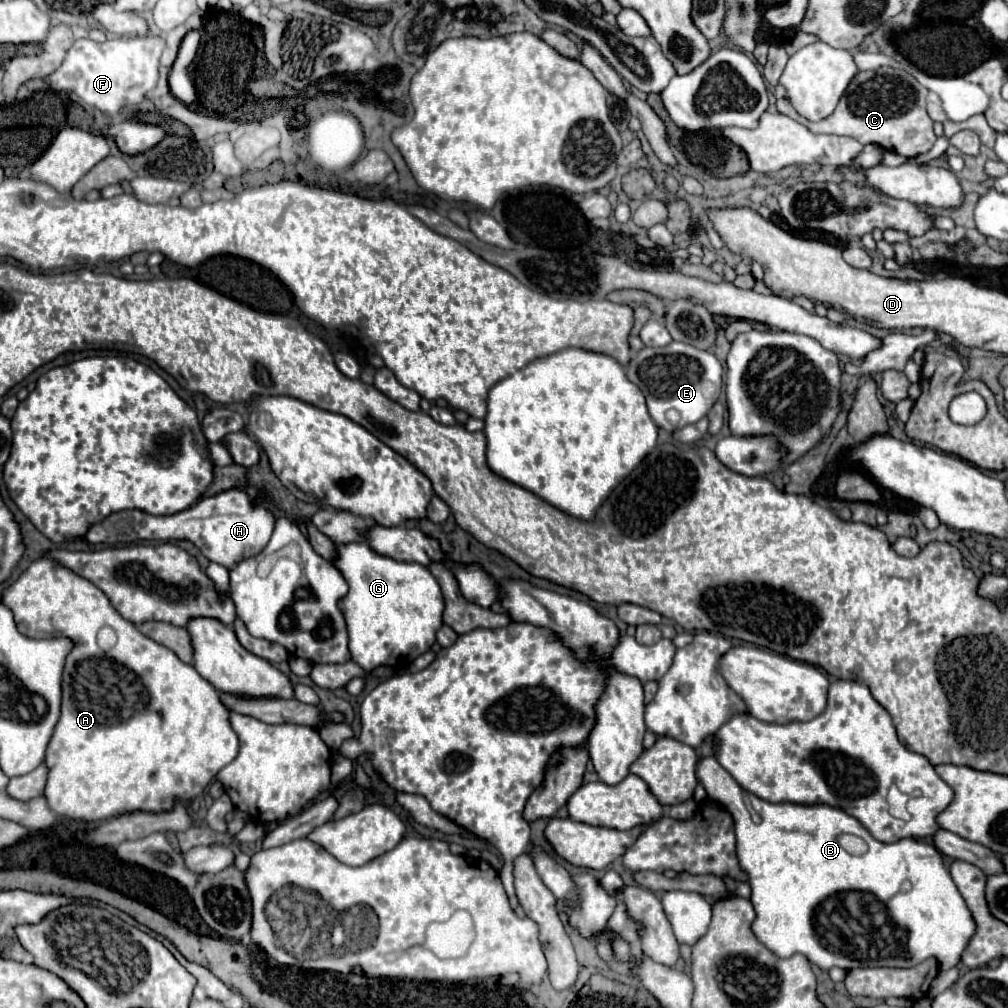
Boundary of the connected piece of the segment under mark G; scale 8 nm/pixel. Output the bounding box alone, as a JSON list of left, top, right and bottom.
[333,543,443,671]

